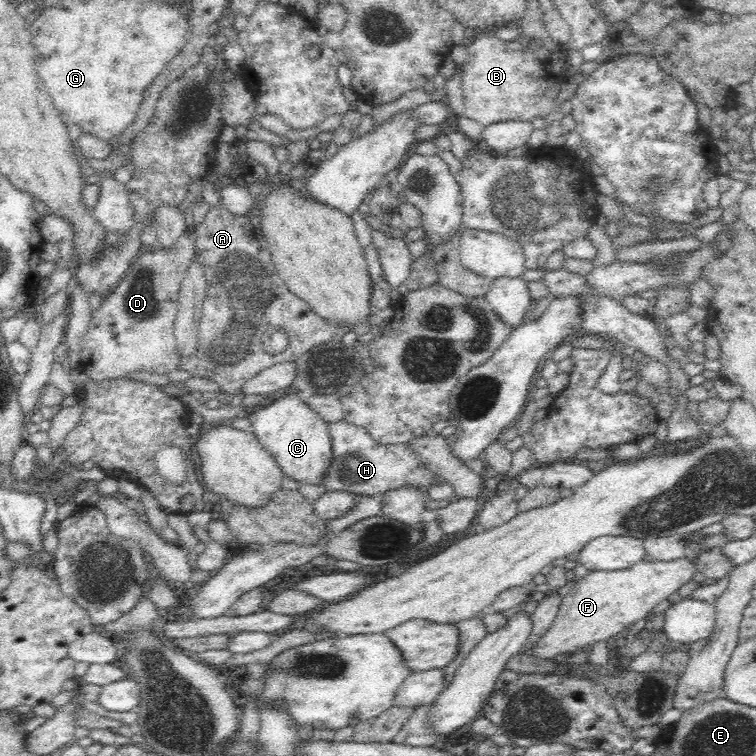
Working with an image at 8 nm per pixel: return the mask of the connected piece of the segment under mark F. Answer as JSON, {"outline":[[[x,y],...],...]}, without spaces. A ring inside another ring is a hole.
{"outline":[[[687,557],[671,561],[641,561],[635,566],[612,572],[588,571],[582,580],[569,583],[563,592],[556,620],[532,650],[532,657],[558,660],[589,650],[597,642],[610,643],[640,619],[650,615],[660,602],[693,580],[696,562]]]}

